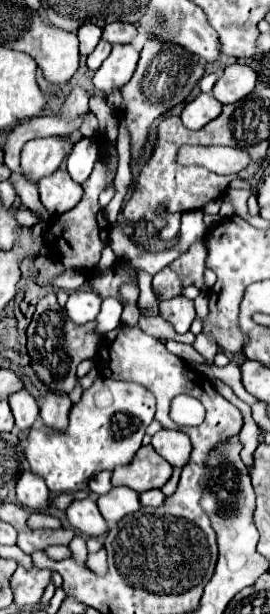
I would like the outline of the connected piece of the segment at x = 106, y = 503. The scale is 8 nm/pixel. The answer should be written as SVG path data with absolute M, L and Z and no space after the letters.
M112 487L106 495L100 495L96 503L108 523L118 523L124 515L140 509L138 493L130 491L128 487Z

